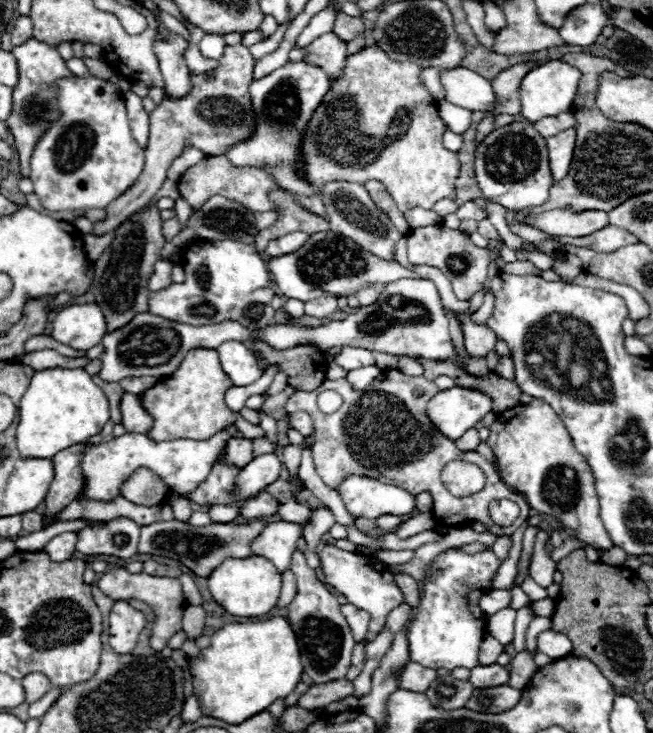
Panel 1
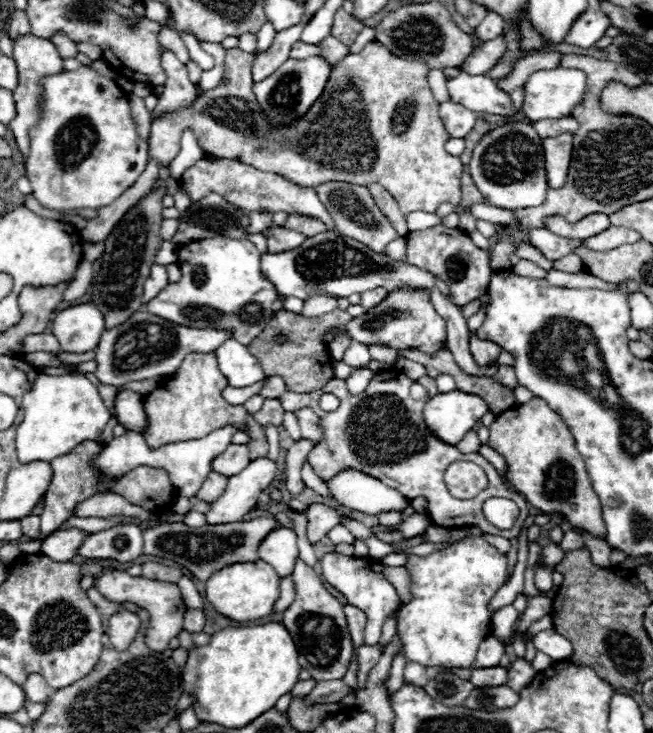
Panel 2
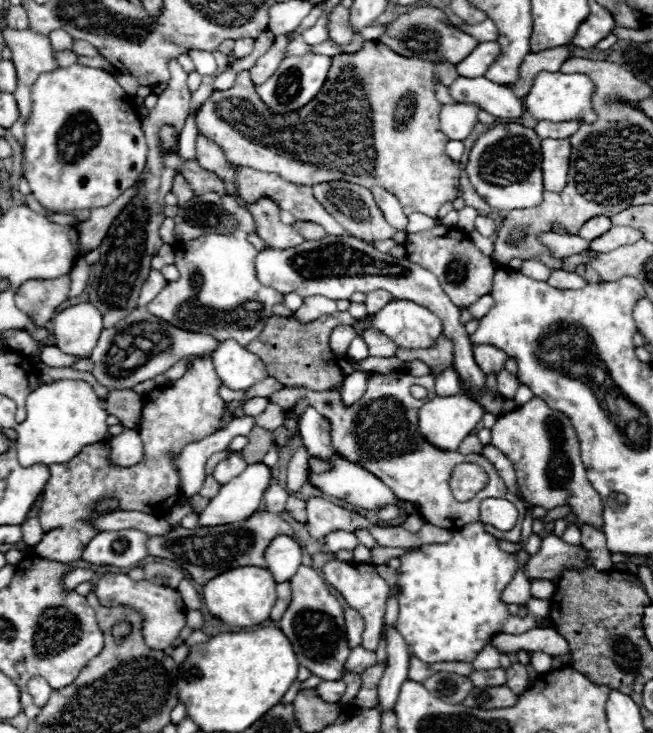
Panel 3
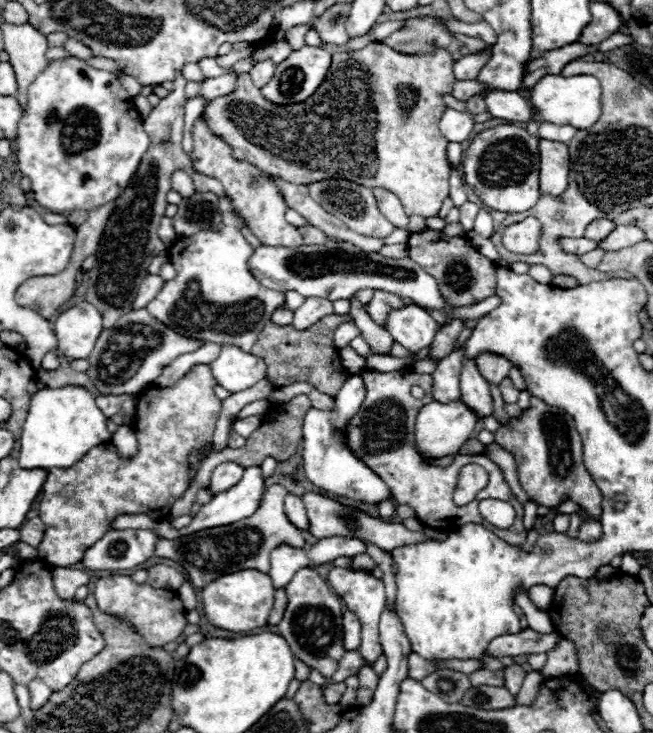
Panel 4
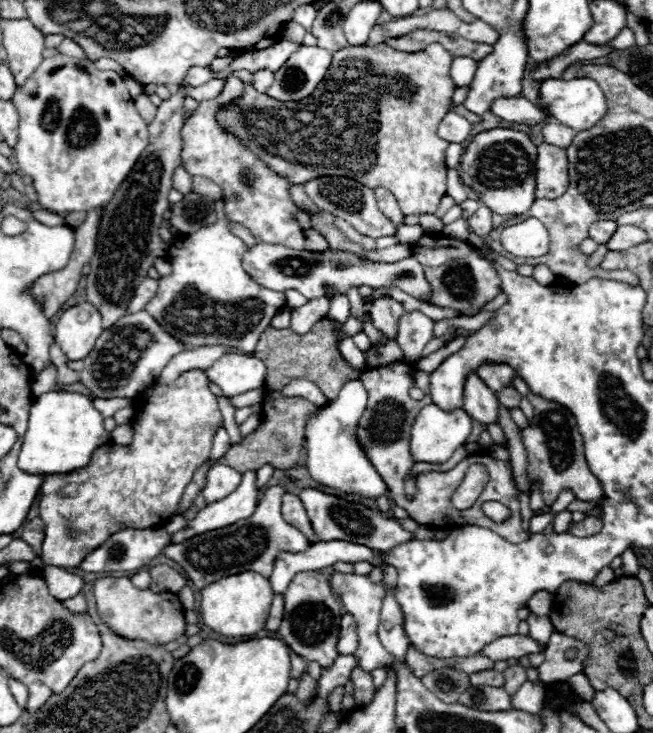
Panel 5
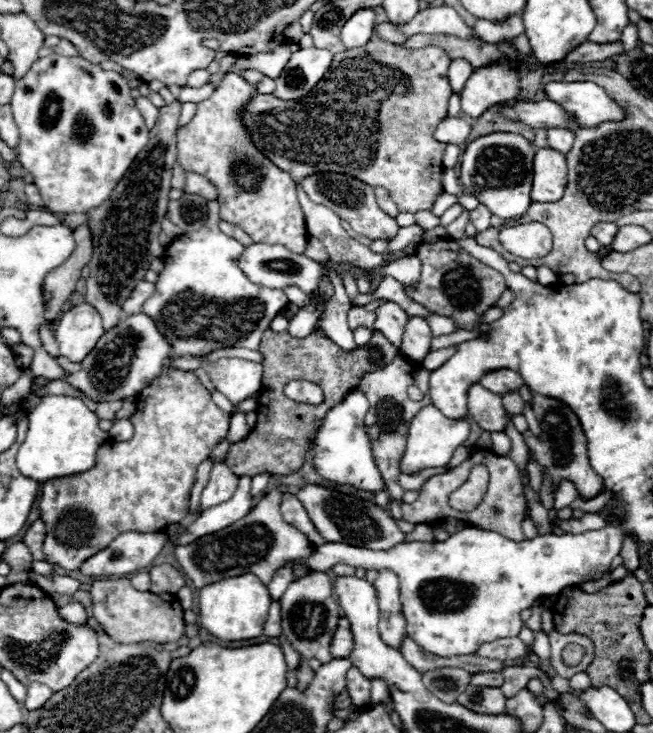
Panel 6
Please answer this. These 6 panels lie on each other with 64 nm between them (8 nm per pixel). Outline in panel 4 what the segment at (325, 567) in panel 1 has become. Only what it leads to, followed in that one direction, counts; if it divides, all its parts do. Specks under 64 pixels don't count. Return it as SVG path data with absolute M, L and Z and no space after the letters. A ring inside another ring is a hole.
M332 566L330 572L328 572L328 584L342 596L342 600L346 602L346 608L352 610L360 618L360 622L362 622L360 652L368 660L368 664L374 664L374 660L382 654L382 644L380 644L380 636L378 636L378 624L380 624L380 616L382 616L384 606L386 606L384 582L380 578L374 578L366 570L346 570L346 568Z

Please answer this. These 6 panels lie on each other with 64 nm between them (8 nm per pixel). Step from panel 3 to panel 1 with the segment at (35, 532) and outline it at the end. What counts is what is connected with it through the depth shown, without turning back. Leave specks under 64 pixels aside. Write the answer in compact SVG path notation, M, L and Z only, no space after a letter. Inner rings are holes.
M30 510L30 512L24 512L22 514L22 528L26 532L36 532L36 530L42 530L42 514L38 514L36 510Z

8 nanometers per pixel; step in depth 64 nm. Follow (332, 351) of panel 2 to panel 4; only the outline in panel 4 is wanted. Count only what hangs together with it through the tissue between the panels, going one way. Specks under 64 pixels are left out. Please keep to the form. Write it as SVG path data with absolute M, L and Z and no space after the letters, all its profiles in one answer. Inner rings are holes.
M344 322L344 324L340 324L340 326L336 328L334 336L332 336L336 350L342 350L344 346L348 346L350 340L356 338L356 336L360 336L360 332L358 332L358 328L356 328L354 322Z

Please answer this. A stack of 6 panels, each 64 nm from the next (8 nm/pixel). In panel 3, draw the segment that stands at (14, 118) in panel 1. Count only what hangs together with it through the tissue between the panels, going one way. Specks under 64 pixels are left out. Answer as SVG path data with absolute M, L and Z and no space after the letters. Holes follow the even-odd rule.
M4 28L2 34L4 34L4 40L6 40L8 48L12 50L12 62L16 66L16 74L18 74L18 88L14 92L14 98L16 98L16 104L18 104L20 118L16 120L16 124L12 124L10 132L18 140L18 144L24 146L24 126L30 120L30 114L32 114L32 86L34 86L34 82L40 74L56 70L58 62L54 58L54 50L50 46L48 36L34 34L32 30L10 30L10 28Z

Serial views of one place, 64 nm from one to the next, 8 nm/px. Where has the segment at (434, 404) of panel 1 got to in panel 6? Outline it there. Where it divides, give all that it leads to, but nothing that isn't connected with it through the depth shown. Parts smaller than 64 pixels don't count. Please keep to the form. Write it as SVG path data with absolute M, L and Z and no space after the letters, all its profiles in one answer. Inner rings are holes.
M424 406L416 418L410 424L408 442L406 442L406 454L402 458L402 472L414 472L416 468L436 468L448 464L454 450L464 444L464 440L470 434L470 422L468 418L446 418L438 408Z

